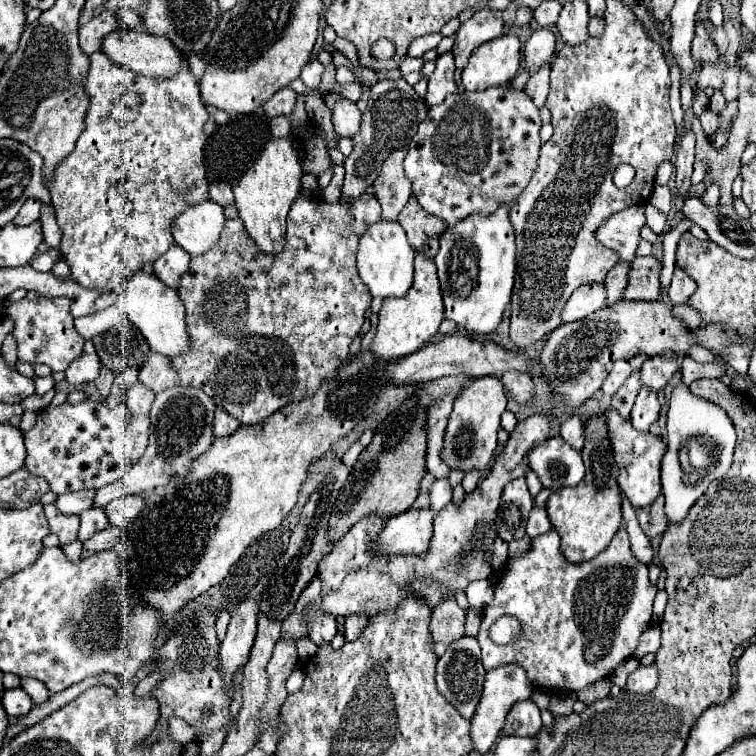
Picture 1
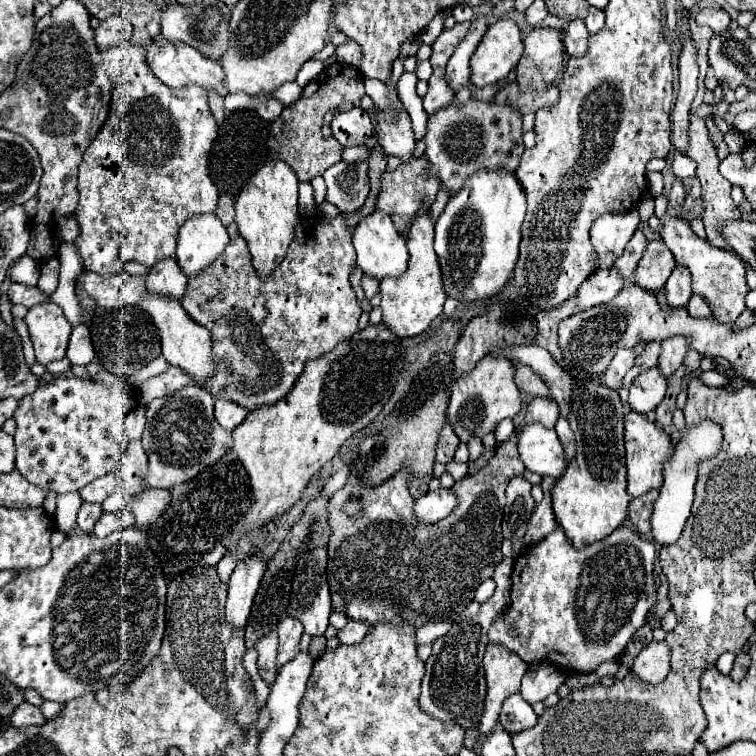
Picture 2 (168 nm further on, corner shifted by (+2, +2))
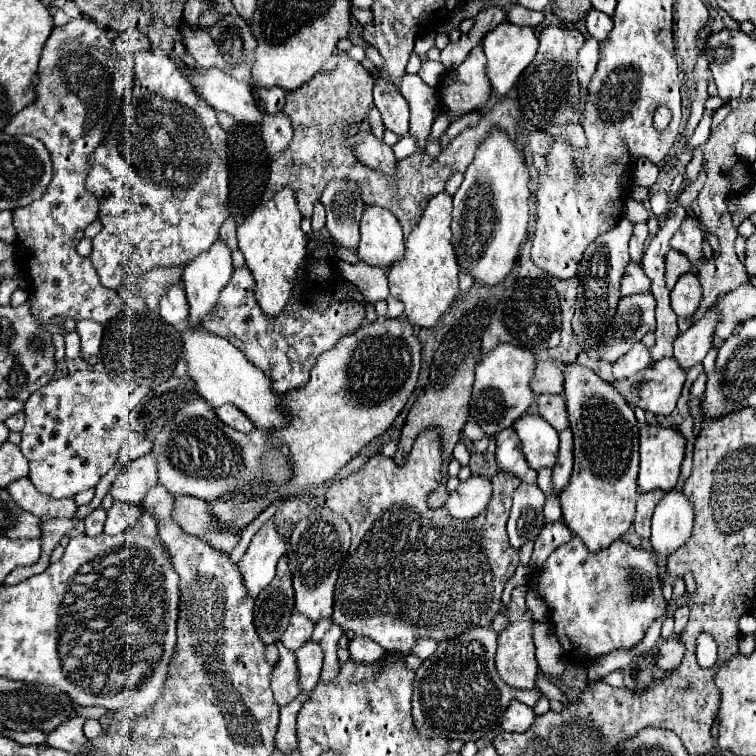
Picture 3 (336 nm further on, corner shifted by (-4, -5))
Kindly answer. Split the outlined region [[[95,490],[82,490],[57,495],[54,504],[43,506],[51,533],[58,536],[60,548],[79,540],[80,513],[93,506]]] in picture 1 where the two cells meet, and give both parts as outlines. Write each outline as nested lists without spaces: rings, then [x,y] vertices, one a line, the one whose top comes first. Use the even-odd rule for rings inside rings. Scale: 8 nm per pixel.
[[[82,490],[57,495],[54,501],[55,509],[64,515],[80,515],[93,506],[95,490]]]
[[[45,504],[43,509],[50,532],[58,536],[60,548],[79,540],[81,519],[78,515],[64,515],[58,512],[53,504]]]

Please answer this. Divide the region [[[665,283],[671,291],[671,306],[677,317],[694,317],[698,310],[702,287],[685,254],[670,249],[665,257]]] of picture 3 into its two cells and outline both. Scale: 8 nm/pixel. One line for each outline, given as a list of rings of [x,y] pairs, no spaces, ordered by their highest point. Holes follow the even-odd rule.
[[[676,249],[668,250],[665,257],[665,283],[668,291],[674,289],[680,276],[690,271],[693,269],[685,254],[677,252]]]
[[[690,271],[680,276],[671,290],[670,298],[677,317],[694,317],[702,298],[702,287],[697,274]]]

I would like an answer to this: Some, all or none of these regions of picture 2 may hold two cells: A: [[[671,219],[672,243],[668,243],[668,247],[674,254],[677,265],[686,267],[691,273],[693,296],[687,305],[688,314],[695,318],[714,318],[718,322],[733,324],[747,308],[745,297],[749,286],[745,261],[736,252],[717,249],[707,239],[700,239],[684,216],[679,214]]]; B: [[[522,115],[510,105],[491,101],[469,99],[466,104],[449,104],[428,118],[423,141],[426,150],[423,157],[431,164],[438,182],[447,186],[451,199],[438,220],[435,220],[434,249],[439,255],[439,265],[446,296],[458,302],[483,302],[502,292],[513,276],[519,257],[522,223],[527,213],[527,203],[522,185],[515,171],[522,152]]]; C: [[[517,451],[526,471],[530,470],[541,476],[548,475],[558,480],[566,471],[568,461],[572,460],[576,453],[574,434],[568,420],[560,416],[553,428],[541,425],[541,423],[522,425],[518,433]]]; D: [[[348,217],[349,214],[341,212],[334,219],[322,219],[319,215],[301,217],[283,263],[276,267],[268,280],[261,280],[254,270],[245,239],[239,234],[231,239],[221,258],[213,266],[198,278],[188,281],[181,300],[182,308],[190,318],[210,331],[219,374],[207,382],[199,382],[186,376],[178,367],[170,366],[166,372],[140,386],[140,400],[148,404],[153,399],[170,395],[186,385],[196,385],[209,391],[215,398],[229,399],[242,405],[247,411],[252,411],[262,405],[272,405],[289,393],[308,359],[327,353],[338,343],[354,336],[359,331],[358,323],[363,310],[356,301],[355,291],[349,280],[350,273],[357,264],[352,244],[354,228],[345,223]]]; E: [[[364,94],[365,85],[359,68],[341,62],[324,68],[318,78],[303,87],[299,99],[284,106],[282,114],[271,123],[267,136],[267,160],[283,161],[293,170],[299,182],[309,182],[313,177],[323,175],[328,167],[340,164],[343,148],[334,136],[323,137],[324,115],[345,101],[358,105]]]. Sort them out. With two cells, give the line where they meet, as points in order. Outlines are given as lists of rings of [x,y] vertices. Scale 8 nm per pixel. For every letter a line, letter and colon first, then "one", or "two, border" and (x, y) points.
A: two, border (693, 294), (700, 294), (707, 300), (713, 317)
B: two, border (514, 172), (502, 167), (480, 168), (469, 174), (451, 195)
C: two, border (553, 428), (564, 457), (568, 460)
D: one
E: one

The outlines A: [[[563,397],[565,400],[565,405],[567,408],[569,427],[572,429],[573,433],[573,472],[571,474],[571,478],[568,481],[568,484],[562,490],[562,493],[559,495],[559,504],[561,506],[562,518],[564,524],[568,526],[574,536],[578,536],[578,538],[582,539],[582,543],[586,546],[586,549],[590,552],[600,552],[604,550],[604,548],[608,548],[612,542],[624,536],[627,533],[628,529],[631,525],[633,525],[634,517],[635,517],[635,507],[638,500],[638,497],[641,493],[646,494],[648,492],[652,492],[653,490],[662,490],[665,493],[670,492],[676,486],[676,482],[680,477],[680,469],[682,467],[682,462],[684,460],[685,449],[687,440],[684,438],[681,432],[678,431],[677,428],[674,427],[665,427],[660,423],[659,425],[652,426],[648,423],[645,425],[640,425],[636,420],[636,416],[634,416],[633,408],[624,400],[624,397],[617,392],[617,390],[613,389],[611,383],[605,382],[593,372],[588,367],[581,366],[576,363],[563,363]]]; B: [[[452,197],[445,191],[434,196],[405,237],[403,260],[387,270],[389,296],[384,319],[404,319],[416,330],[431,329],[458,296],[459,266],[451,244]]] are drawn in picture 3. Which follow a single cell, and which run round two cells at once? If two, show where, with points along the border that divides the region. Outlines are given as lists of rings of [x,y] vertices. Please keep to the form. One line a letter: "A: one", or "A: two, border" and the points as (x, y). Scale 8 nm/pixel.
A: two, border (640, 425), (638, 427), (638, 475), (636, 480), (638, 489), (641, 492)
B: two, border (389, 295), (393, 295), (403, 305), (402, 318)

